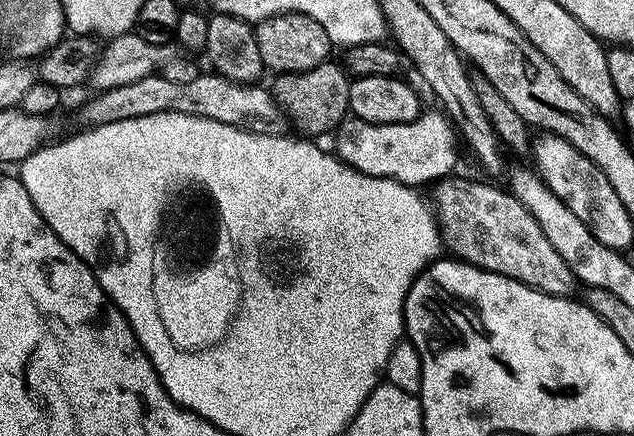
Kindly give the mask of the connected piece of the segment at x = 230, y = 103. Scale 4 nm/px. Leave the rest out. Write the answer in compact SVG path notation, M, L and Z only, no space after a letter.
M204 71L191 83L174 83L159 75L143 77L138 83L126 83L122 87L105 89L95 94L93 101L84 105L84 125L95 127L106 123L118 123L131 117L145 117L159 113L181 113L214 119L230 127L238 127L247 133L257 133L267 137L284 135L289 132L290 122L278 103L272 97L271 88L253 83L239 85L228 81L215 71Z

